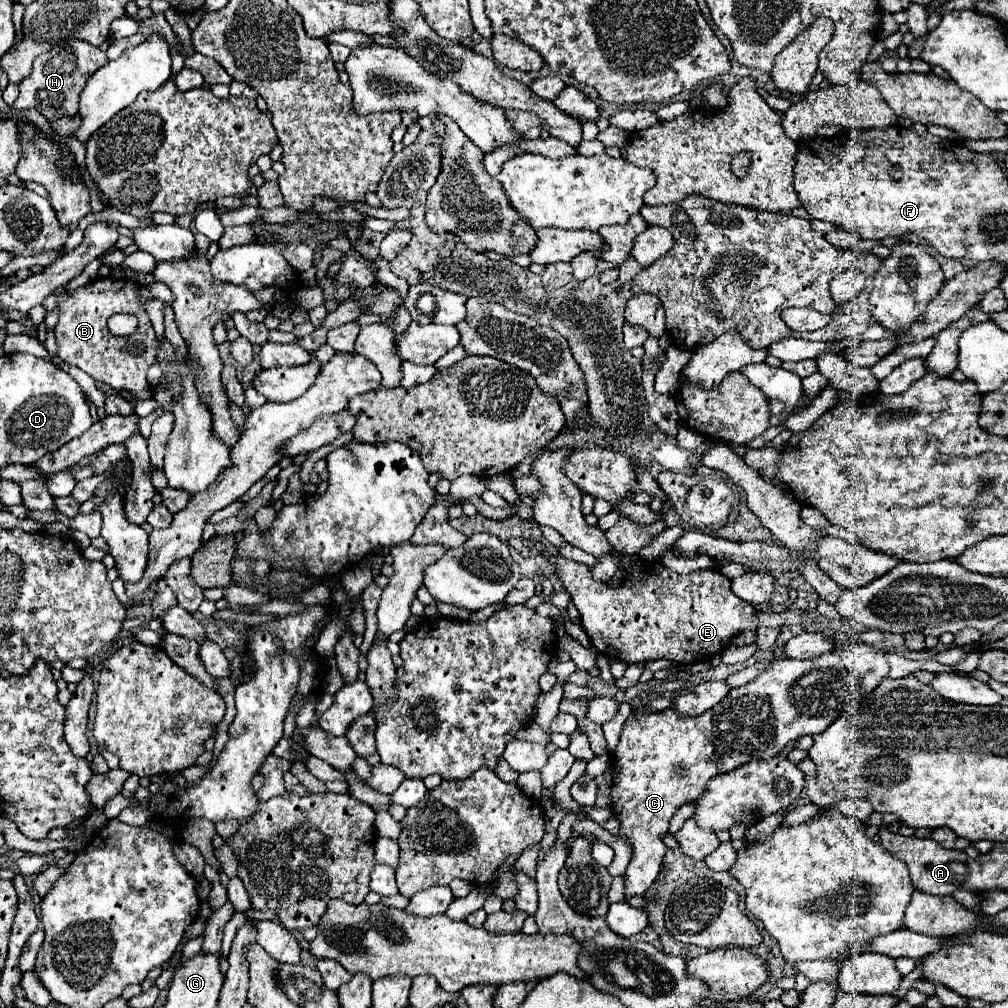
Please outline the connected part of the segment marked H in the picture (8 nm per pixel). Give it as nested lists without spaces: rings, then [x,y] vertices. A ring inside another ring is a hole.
[[[67,41],[63,45],[53,47],[49,53],[39,55],[35,59],[33,71],[27,79],[21,81],[19,97],[11,105],[11,109],[37,109],[47,119],[57,119],[63,115],[75,115],[79,111],[79,95],[87,83],[87,79],[107,63],[107,53],[99,47],[93,47],[85,41]]]

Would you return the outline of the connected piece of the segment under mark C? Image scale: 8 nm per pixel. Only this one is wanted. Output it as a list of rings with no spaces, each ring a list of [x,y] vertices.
[[[849,645],[835,647],[829,653],[823,653],[813,659],[773,659],[765,671],[759,673],[753,681],[735,687],[729,695],[717,703],[713,709],[705,711],[697,717],[681,717],[675,709],[663,709],[645,713],[643,709],[633,709],[627,717],[621,739],[617,747],[609,753],[611,765],[617,771],[611,785],[611,811],[619,821],[619,837],[623,837],[631,849],[631,861],[625,873],[625,895],[643,895],[651,883],[657,879],[663,855],[667,853],[667,845],[663,843],[663,835],[669,831],[669,821],[675,811],[701,797],[707,789],[707,783],[721,773],[733,771],[753,759],[771,759],[779,755],[779,751],[789,743],[797,741],[803,735],[823,733],[837,717],[843,703],[863,699],[877,681],[889,675],[889,663],[881,651],[871,645]]]

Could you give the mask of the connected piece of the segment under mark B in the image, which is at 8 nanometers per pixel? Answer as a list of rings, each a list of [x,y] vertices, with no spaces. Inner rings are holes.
[[[99,277],[85,287],[79,287],[75,291],[69,291],[67,295],[59,295],[59,321],[55,329],[57,339],[57,355],[67,363],[83,369],[93,379],[99,379],[103,383],[109,383],[113,389],[127,389],[137,399],[149,399],[153,397],[153,389],[147,383],[147,369],[157,359],[157,335],[153,331],[153,325],[149,321],[149,315],[145,311],[145,301],[155,299],[147,287],[139,285],[137,281],[129,277]],[[109,309],[115,309],[115,313],[131,313],[139,317],[139,329],[137,333],[129,337],[113,335],[107,327]]]

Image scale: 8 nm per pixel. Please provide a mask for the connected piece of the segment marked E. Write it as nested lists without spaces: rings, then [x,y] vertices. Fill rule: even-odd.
[[[549,557],[549,563],[557,569],[559,579],[563,581],[565,589],[571,593],[573,605],[581,613],[581,627],[591,639],[595,649],[615,661],[625,663],[645,663],[653,659],[669,659],[679,665],[689,665],[697,661],[709,661],[713,655],[719,655],[731,639],[743,629],[757,629],[757,627],[781,627],[781,625],[803,625],[809,627],[809,615],[801,609],[789,609],[783,613],[757,613],[753,605],[741,601],[731,591],[731,581],[719,571],[693,571],[693,575],[679,575],[669,571],[661,561],[647,561],[639,559],[633,563],[631,571],[627,571],[625,581],[621,587],[611,589],[607,583],[593,581],[591,571],[587,565],[563,559],[563,557]]]

